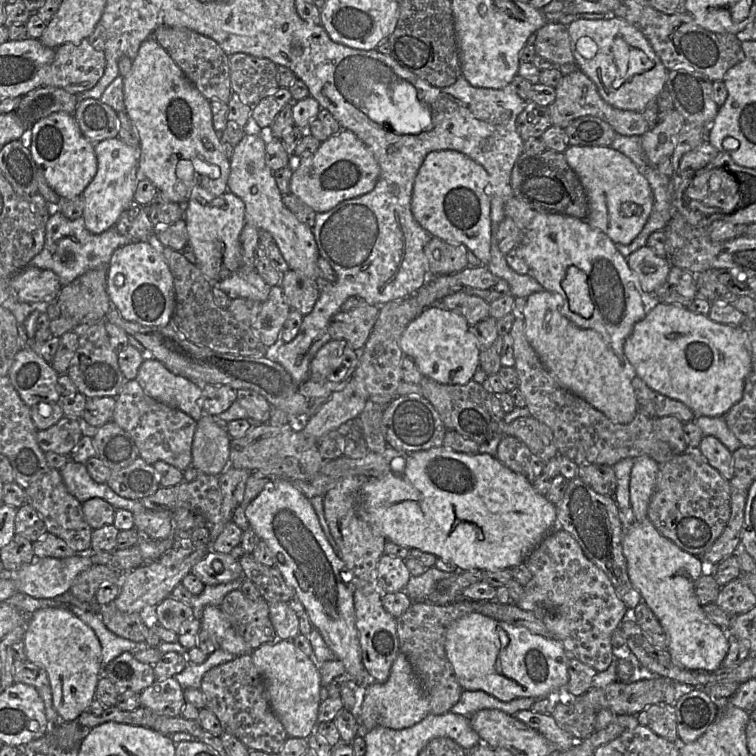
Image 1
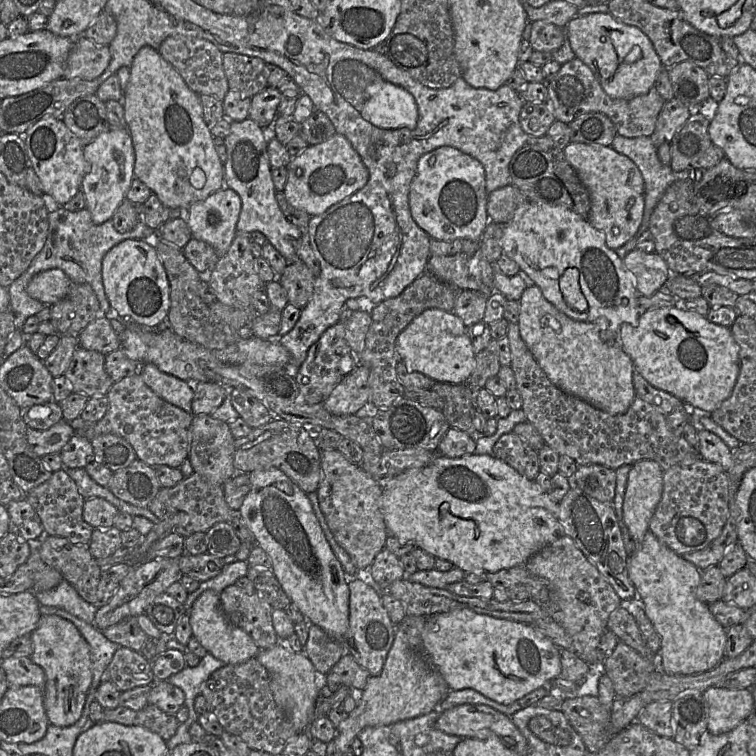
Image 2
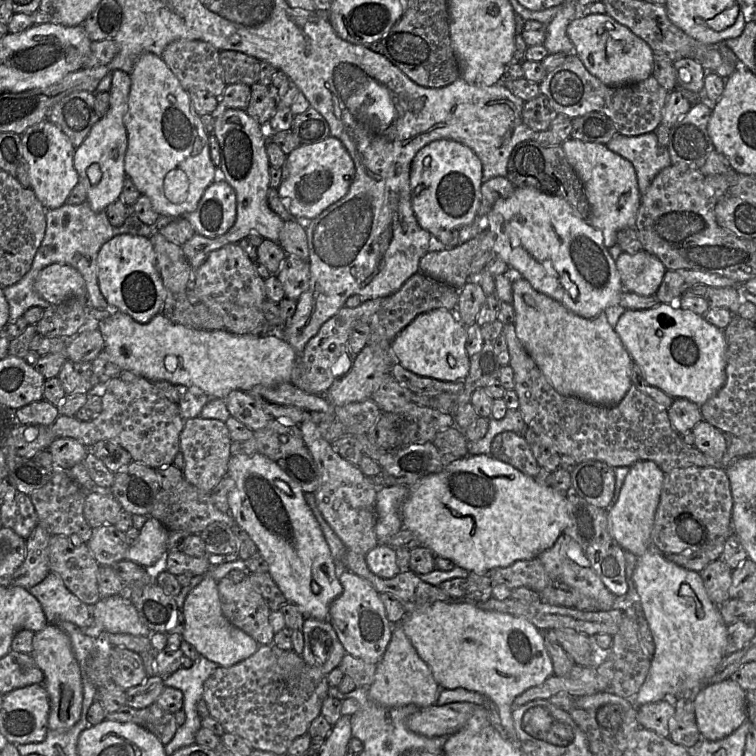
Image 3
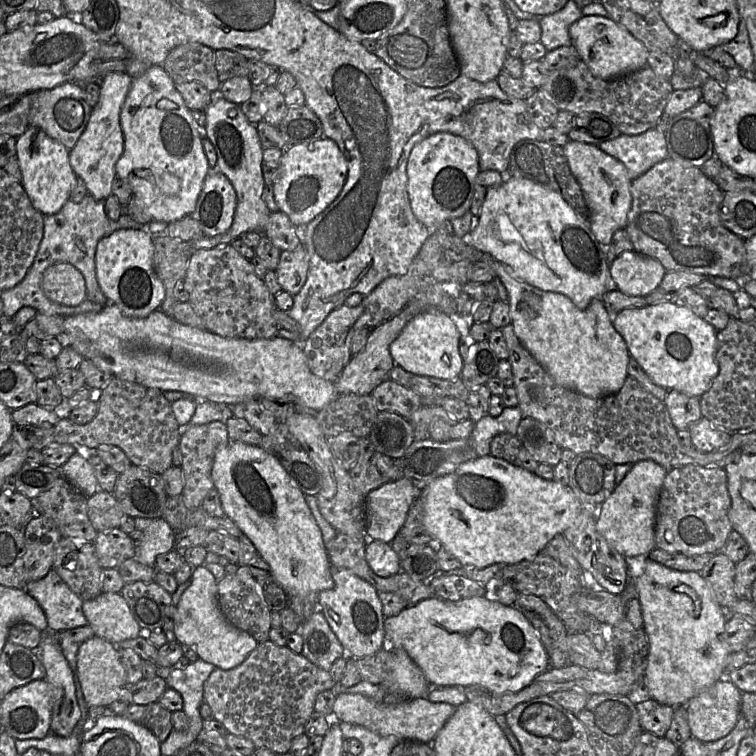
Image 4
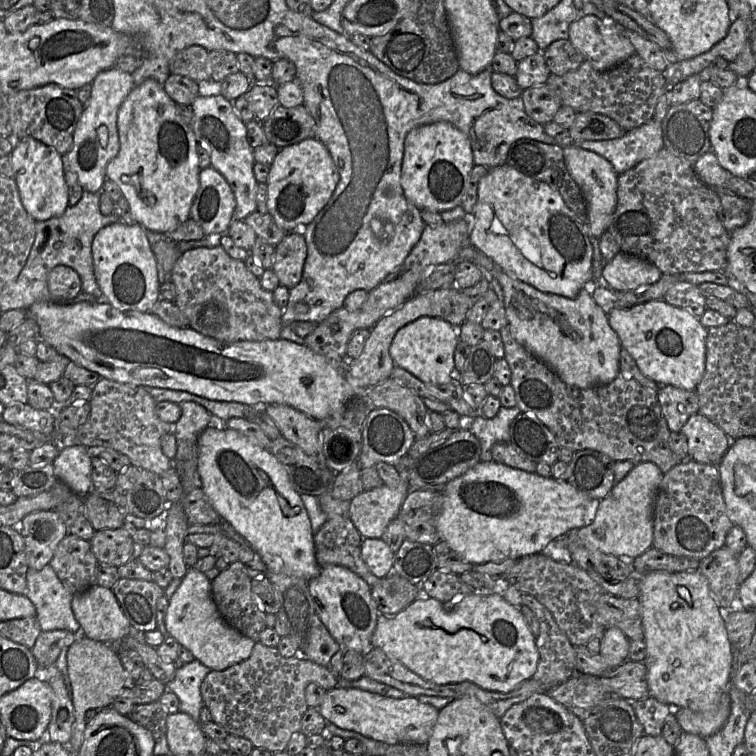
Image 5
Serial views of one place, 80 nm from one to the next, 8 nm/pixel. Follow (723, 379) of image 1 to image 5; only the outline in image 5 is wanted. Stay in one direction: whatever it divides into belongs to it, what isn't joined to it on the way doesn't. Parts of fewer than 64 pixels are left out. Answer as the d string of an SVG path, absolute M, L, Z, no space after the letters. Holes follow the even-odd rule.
M652 300L613 309L608 314L608 322L617 334L621 348L627 350L644 376L657 385L695 391L705 371L707 336L707 328L701 325L699 318L664 300Z

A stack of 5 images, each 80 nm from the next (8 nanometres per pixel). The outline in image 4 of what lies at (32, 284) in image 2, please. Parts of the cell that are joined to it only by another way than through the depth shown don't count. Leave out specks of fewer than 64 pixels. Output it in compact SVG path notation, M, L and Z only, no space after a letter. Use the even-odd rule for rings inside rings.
M55 263L43 273L42 290L46 297L64 306L77 306L87 299L83 275L69 263Z

